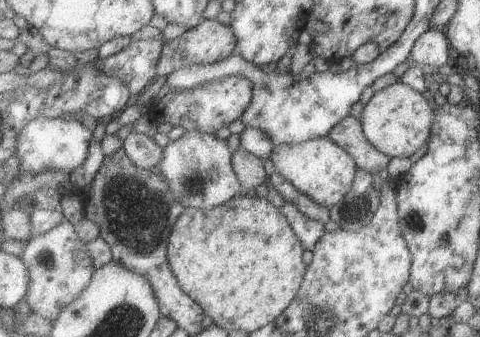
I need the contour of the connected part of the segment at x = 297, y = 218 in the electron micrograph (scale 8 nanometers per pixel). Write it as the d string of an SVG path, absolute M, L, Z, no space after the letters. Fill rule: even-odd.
M286 202L280 209L287 219L292 223L293 229L297 232L299 239L304 243L307 250L313 252L320 239L326 234L324 223L316 222L308 215L297 209L296 205Z

